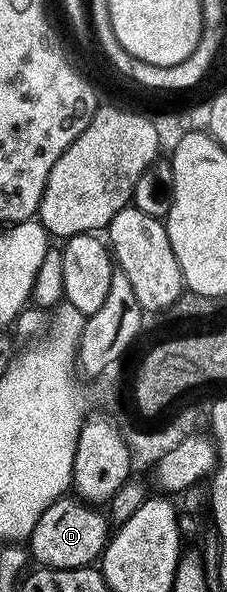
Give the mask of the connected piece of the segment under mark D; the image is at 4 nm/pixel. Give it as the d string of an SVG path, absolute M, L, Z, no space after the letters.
M61 497L44 510L42 517L38 517L26 540L26 550L35 562L37 559L40 567L78 569L93 566L103 556L109 537L109 516L103 510L75 497Z

